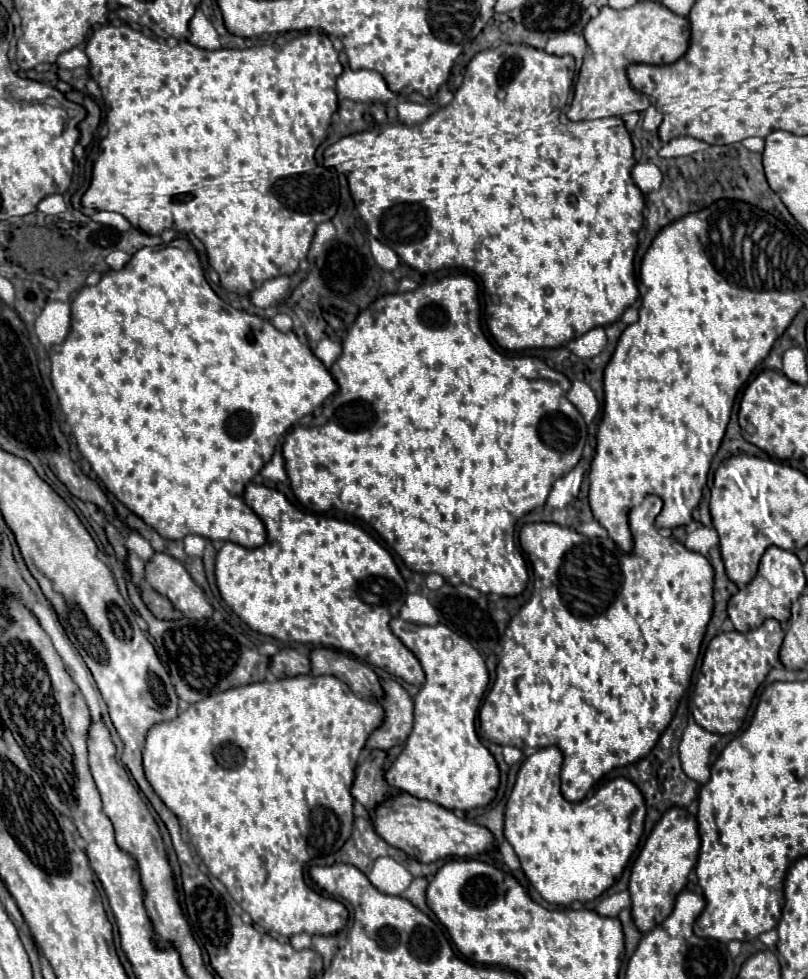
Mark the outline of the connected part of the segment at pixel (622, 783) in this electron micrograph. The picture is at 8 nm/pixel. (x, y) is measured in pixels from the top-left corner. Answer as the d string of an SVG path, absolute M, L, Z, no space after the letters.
M556 746L540 748L530 758L524 760L514 790L506 804L506 824L504 834L520 858L522 870L538 890L538 894L550 904L570 904L574 900L590 902L606 892L624 872L628 860L638 848L644 832L646 806L644 796L628 778L614 778L612 782L598 788L590 800L568 802L560 792L560 766L562 754Z

